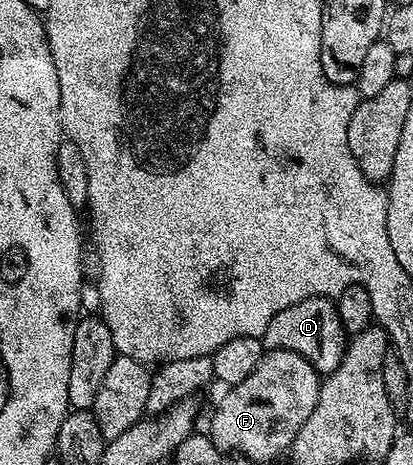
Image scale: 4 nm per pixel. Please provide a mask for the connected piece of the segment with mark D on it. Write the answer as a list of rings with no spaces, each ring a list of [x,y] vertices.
[[[312,297],[295,303],[295,307],[287,307],[287,311],[279,311],[279,315],[271,319],[271,327],[267,327],[263,344],[266,350],[295,351],[303,355],[303,359],[307,359],[307,363],[311,363],[317,373],[328,375],[345,358],[347,334],[340,323],[336,304],[328,297]]]

